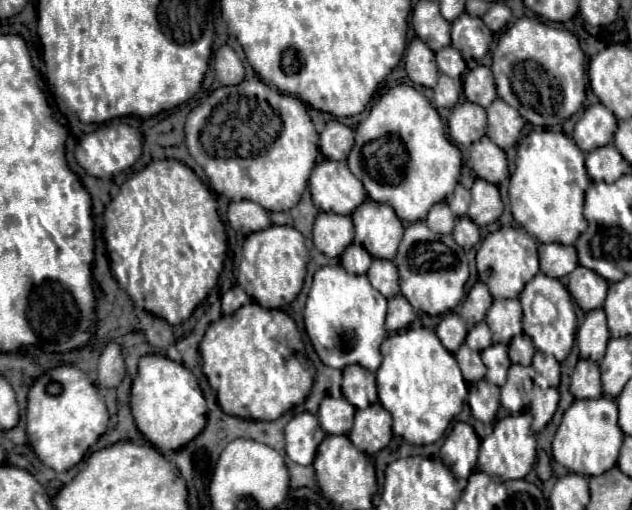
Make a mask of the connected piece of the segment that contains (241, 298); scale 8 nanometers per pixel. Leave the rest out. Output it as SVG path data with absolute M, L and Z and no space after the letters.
M234 285L222 295L222 313L230 315L230 313L238 311L242 305L246 305L248 301L250 301L250 297L238 285Z

